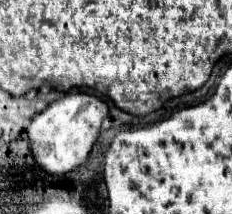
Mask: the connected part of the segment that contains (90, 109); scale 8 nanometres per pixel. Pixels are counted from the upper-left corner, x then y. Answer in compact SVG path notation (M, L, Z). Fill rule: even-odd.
M66 93L52 101L42 113L38 113L26 129L30 151L36 163L50 175L64 175L88 159L88 153L98 137L100 123L108 115L104 101L90 93Z

